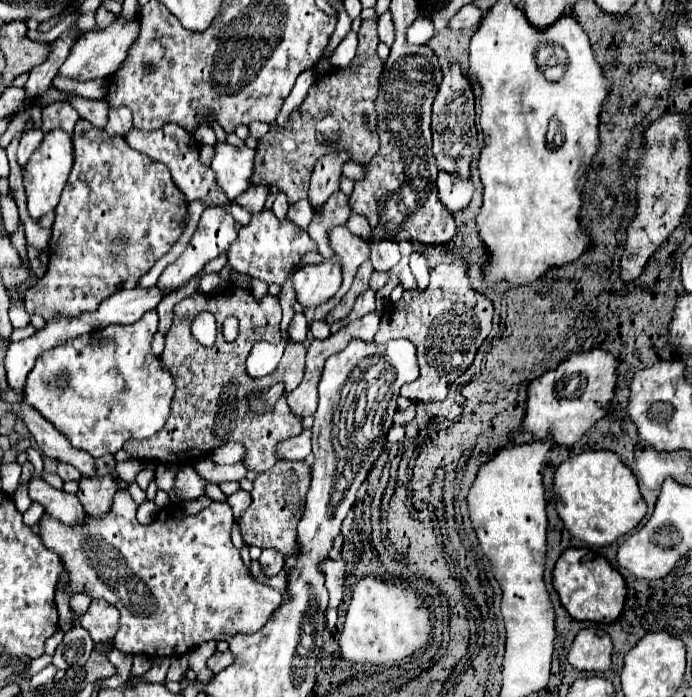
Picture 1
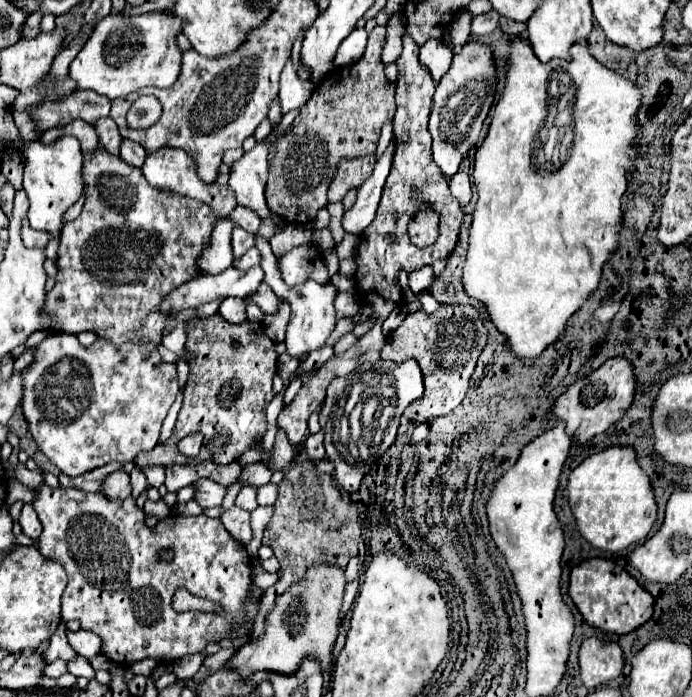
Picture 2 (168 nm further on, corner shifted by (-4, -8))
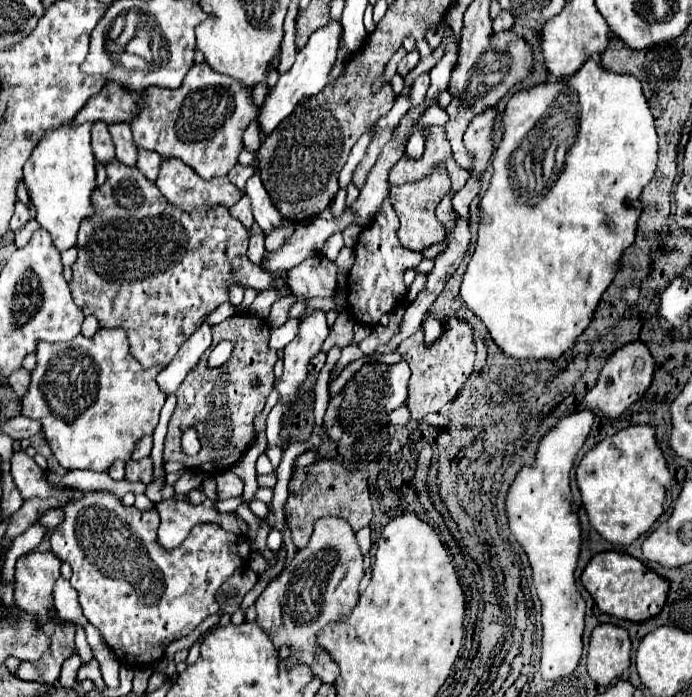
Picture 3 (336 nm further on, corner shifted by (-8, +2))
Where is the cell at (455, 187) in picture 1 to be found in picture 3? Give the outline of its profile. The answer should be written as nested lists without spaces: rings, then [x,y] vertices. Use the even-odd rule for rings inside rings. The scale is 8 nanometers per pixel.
[[[488,108],[488,112],[478,114],[466,134],[464,134],[464,146],[468,152],[472,152],[476,156],[474,166],[470,170],[470,174],[482,174],[488,166],[488,160],[494,152],[494,120],[498,116],[498,108]]]

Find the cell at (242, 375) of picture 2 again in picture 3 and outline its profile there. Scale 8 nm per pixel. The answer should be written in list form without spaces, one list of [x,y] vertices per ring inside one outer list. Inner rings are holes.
[[[236,314],[228,320],[212,326],[214,342],[216,346],[222,340],[234,342],[234,352],[230,356],[230,362],[226,362],[220,368],[208,368],[208,354],[204,352],[198,366],[192,368],[182,382],[182,386],[176,390],[176,410],[168,424],[166,444],[164,444],[164,460],[178,460],[190,470],[200,470],[204,474],[214,474],[228,470],[234,466],[242,454],[252,444],[252,420],[262,412],[268,394],[274,388],[274,362],[278,360],[276,350],[270,350],[268,338],[270,338],[270,326],[264,318],[252,316],[252,314]],[[260,380],[260,386],[254,388],[252,382]],[[186,428],[194,428],[200,438],[200,452],[196,456],[188,456],[182,452],[180,440]]]

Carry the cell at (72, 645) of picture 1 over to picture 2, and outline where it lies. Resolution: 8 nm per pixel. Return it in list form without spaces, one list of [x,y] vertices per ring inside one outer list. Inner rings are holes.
[[[76,654],[76,658],[72,658],[70,662],[68,662],[68,672],[70,674],[74,674],[74,676],[84,676],[84,678],[94,678],[94,668],[90,666],[90,662],[88,662],[88,658],[84,658],[84,656],[80,656],[80,654]]]

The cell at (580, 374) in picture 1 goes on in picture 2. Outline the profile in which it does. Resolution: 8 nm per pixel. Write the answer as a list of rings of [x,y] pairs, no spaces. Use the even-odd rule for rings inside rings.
[[[608,358],[598,370],[570,384],[566,392],[554,402],[552,414],[558,420],[566,422],[566,432],[574,440],[588,442],[592,436],[602,434],[604,430],[608,430],[614,422],[618,422],[624,416],[624,412],[632,404],[634,386],[636,382],[634,382],[630,362],[626,358]]]

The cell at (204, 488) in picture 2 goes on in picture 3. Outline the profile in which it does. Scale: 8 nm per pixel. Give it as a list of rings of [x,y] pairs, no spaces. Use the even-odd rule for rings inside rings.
[[[226,470],[226,472],[218,474],[216,482],[218,482],[218,496],[220,496],[220,500],[236,498],[244,490],[244,482],[232,470]]]

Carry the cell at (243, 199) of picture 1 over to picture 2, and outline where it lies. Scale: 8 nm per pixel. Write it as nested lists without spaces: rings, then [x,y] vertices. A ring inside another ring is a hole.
[[[236,206],[232,212],[230,212],[230,218],[238,224],[238,226],[242,226],[244,230],[248,230],[248,232],[252,232],[252,234],[256,234],[258,232],[258,228],[260,228],[260,218],[258,218],[258,214],[254,214],[254,210],[246,210],[244,206]]]

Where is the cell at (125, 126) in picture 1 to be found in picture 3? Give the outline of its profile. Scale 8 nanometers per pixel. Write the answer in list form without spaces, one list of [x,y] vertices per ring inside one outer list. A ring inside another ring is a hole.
[[[140,148],[140,152],[138,152],[138,170],[140,170],[148,180],[156,182],[160,162],[162,162],[162,158],[160,158],[156,152],[142,150],[142,148]]]

